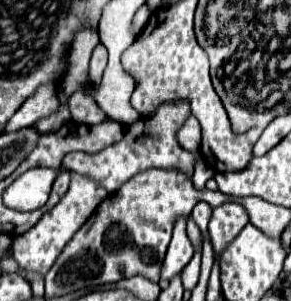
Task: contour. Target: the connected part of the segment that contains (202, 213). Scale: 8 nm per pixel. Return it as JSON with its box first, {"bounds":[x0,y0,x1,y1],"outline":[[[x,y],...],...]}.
{"bounds":[192,203,212,237],"outline":[[[198,203],[192,211],[192,219],[198,223],[202,235],[206,237],[208,235],[208,221],[210,221],[210,215],[212,215],[212,207],[208,203]]]}

